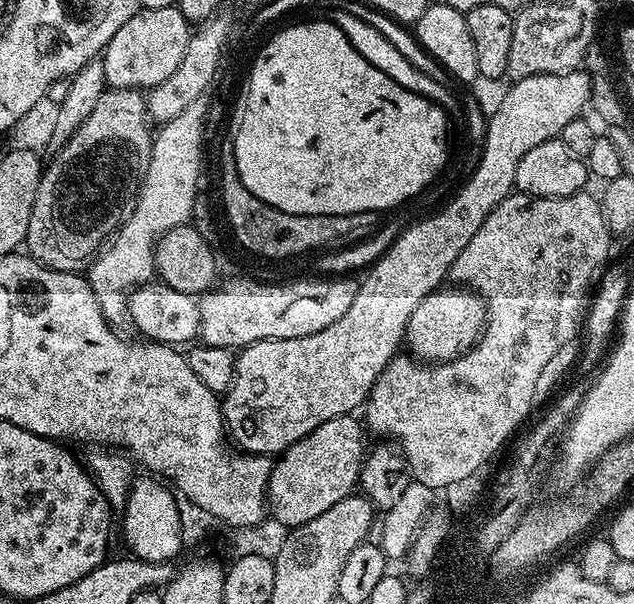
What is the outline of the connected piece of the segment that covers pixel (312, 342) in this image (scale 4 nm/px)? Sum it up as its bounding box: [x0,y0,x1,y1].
[221,70,591,457]

